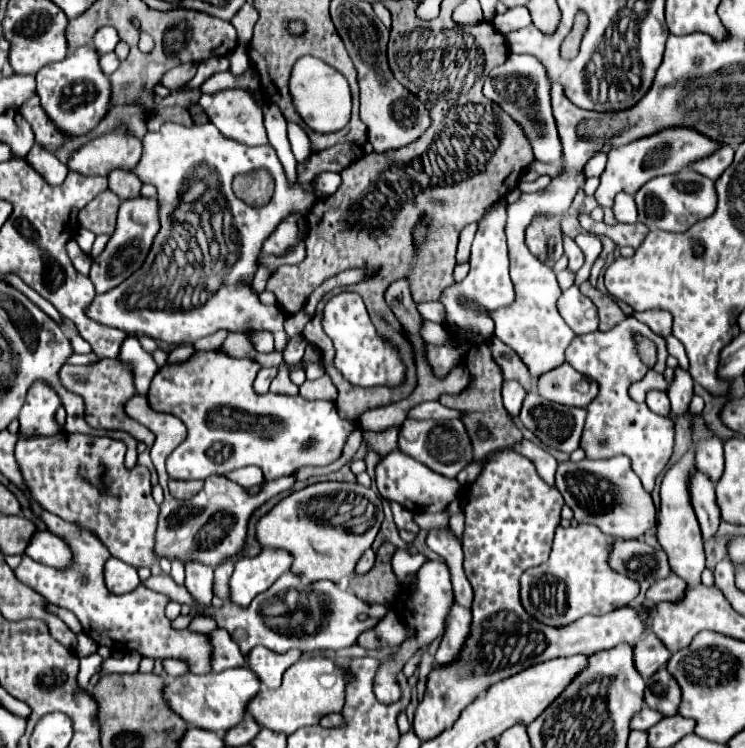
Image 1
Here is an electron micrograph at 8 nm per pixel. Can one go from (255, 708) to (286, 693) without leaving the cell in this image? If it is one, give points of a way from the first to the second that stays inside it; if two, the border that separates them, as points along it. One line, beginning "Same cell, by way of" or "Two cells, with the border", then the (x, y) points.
Same cell, by way of (274, 701)

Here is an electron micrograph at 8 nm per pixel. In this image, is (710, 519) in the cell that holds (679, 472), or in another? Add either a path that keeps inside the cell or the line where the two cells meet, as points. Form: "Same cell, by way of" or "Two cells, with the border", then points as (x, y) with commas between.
Two cells, with the border (697, 470), (691, 476), (690, 481), (691, 506), (693, 506), (698, 518), (704, 540)

